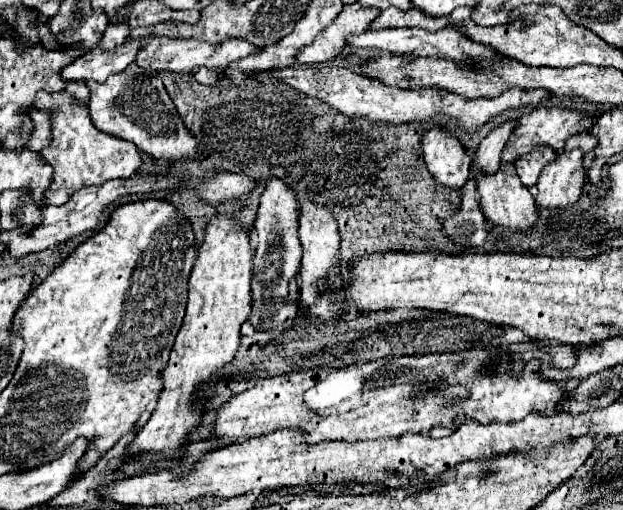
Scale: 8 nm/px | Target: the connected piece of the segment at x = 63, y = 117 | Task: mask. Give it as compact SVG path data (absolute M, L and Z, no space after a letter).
M39 91L39 95L35 97L35 107L55 113L53 143L41 151L41 157L49 165L53 165L53 181L45 193L45 203L49 205L65 203L81 187L99 185L109 179L129 179L139 171L141 167L139 149L129 141L95 131L89 119L89 109L83 105L75 105L71 95Z

